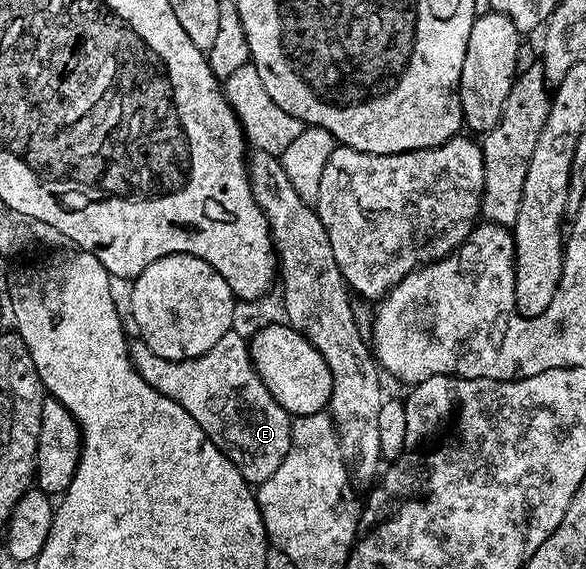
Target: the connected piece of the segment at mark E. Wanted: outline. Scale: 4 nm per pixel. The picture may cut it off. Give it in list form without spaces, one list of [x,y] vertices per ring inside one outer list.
[[[229,329],[208,353],[180,360],[157,357],[147,343],[135,339],[128,346],[128,355],[138,375],[151,388],[177,401],[237,465],[247,483],[261,484],[275,473],[290,447],[292,418],[258,375],[245,337]]]

